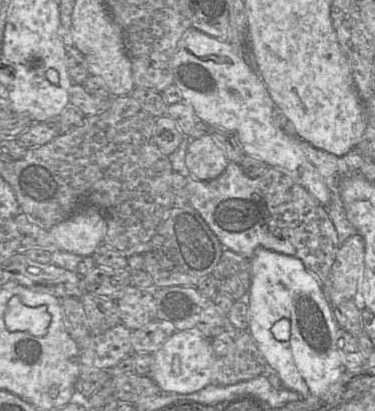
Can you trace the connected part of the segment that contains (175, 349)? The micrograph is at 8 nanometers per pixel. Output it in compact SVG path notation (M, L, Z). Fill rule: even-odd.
M196 331L174 332L153 356L150 377L165 393L191 394L210 384L216 354L211 339Z

